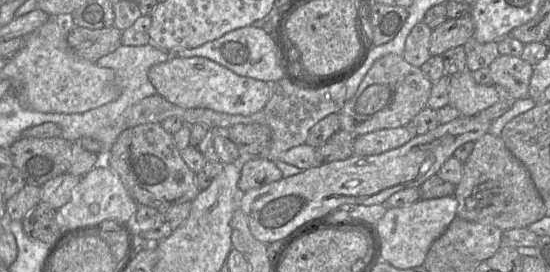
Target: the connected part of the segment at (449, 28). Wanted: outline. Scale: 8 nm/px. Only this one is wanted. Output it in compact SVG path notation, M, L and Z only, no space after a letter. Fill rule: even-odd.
M472 16L456 19L446 19L432 30L430 38L430 55L441 56L447 50L463 46L474 37L474 22Z

